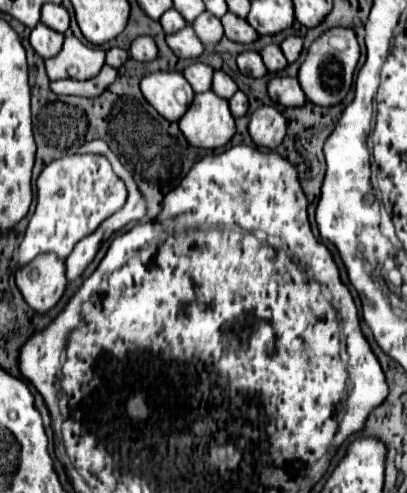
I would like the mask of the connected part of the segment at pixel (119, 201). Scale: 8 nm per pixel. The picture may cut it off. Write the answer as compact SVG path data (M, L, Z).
M73 154L53 160L37 178L37 206L29 220L29 228L25 230L25 238L19 244L19 266L25 266L37 254L47 252L53 252L59 260L65 260L73 246L87 234L95 232L105 218L121 210L125 200L125 182L119 180L109 160L105 160L101 154Z

